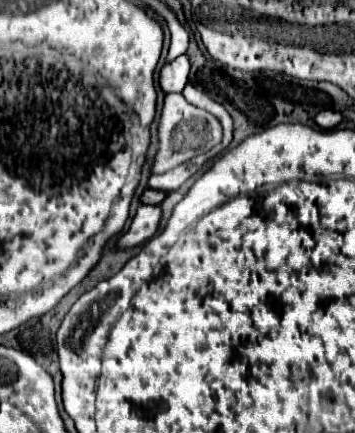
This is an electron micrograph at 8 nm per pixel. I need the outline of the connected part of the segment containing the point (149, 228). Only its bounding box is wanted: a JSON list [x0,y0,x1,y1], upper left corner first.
[117,206,163,248]

